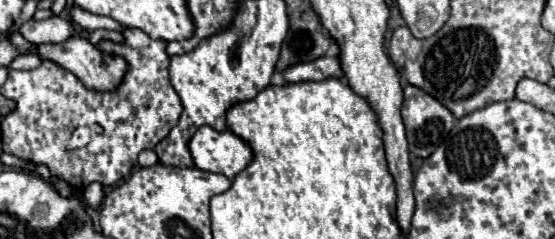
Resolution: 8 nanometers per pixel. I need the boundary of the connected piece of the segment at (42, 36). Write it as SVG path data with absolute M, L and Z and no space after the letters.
M50 16L46 20L28 20L22 28L20 34L30 40L32 44L62 44L68 38L76 34L74 24L66 18L60 16Z

